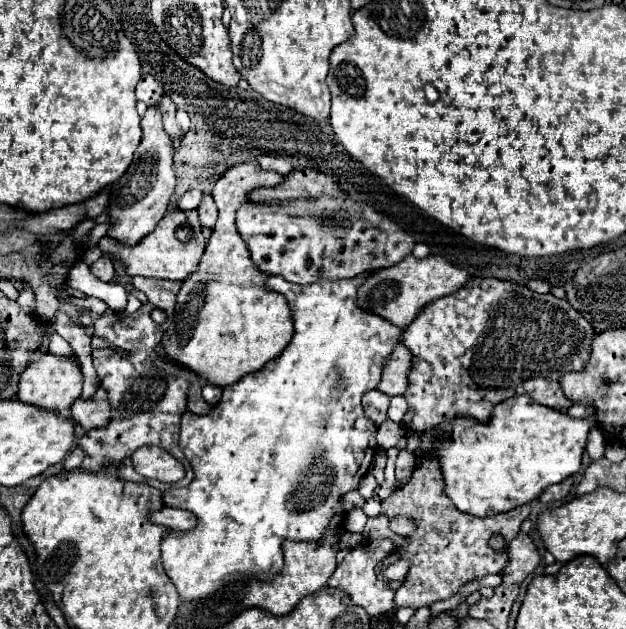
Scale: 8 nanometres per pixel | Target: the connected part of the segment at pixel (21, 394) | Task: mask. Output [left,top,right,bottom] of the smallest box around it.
[16,352,82,412]

